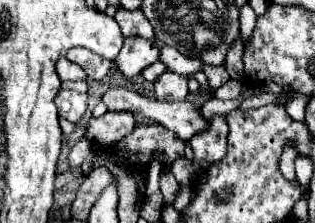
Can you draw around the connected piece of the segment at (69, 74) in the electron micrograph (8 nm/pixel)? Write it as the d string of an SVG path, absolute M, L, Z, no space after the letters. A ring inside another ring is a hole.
M62 57L56 63L56 73L58 73L60 81L86 81L88 79L88 75L84 73L84 69L78 67L76 63L68 61L66 57Z

